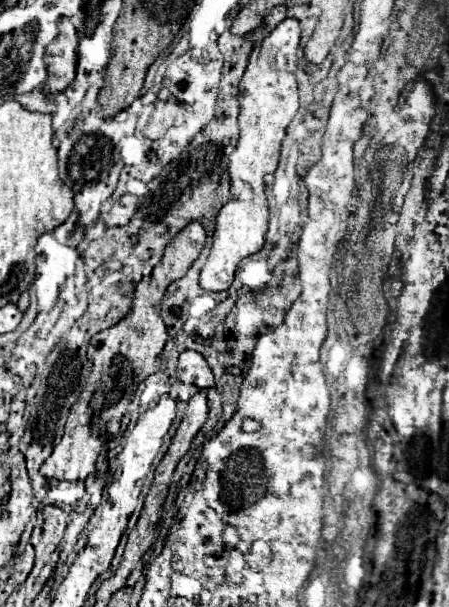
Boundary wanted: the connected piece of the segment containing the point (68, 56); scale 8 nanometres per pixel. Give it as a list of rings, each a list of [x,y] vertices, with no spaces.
[[[63,16],[58,22],[58,36],[45,50],[47,80],[43,94],[55,94],[65,90],[75,78],[77,66],[77,36],[73,24]]]

